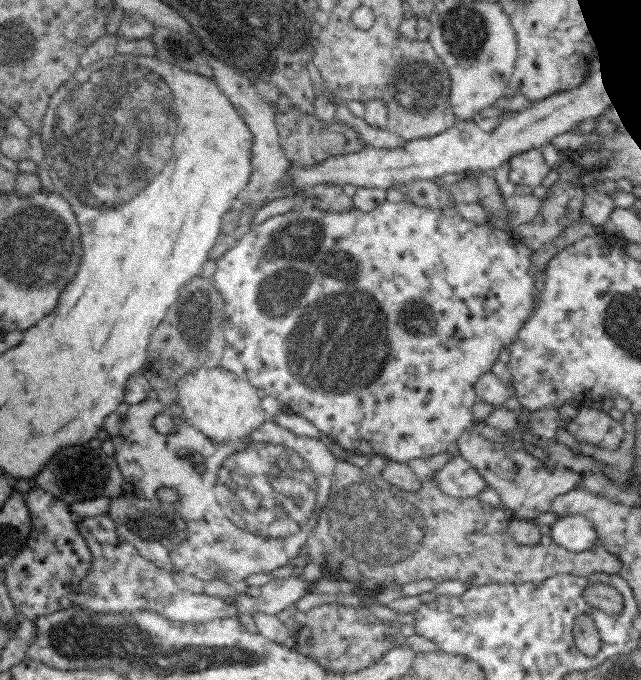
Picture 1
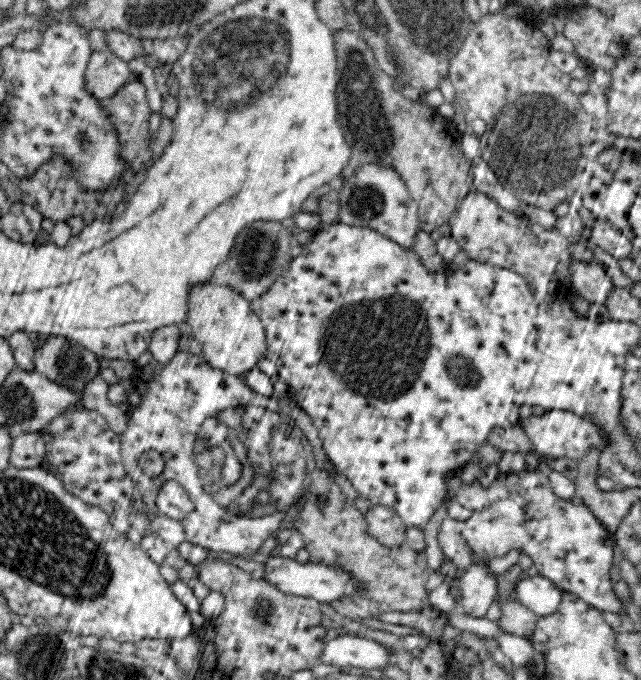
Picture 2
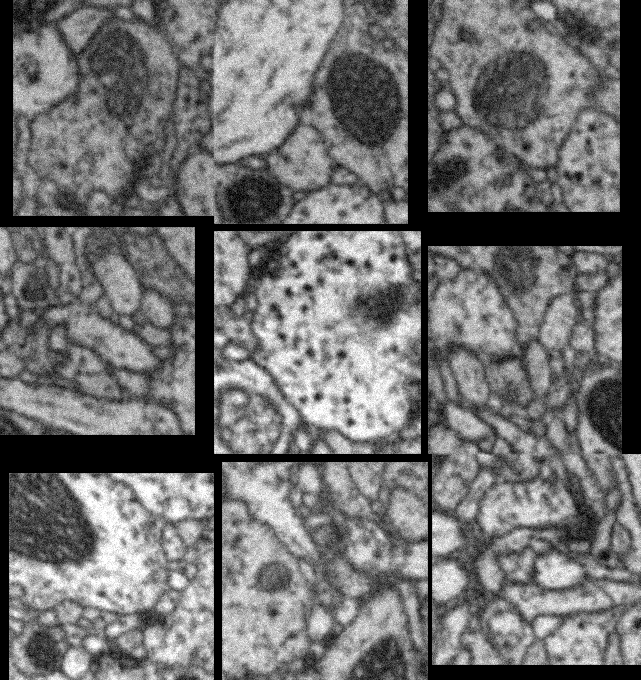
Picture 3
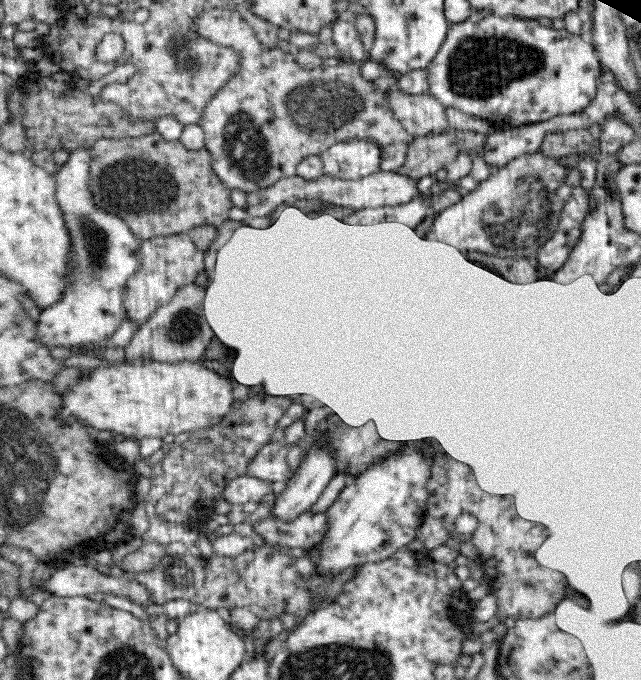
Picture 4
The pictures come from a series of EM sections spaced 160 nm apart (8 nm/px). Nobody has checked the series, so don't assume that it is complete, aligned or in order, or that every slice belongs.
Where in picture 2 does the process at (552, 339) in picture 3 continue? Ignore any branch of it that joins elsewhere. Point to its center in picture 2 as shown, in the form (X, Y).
(590, 281)

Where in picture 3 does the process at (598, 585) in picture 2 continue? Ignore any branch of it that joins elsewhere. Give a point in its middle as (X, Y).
(505, 505)

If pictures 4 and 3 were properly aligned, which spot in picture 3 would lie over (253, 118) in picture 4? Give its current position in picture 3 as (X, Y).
(477, 176)

